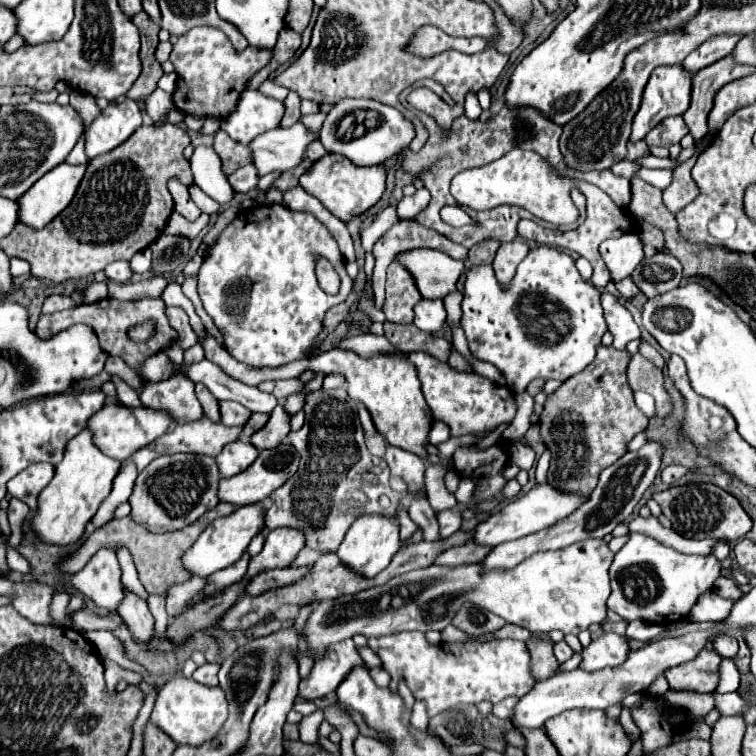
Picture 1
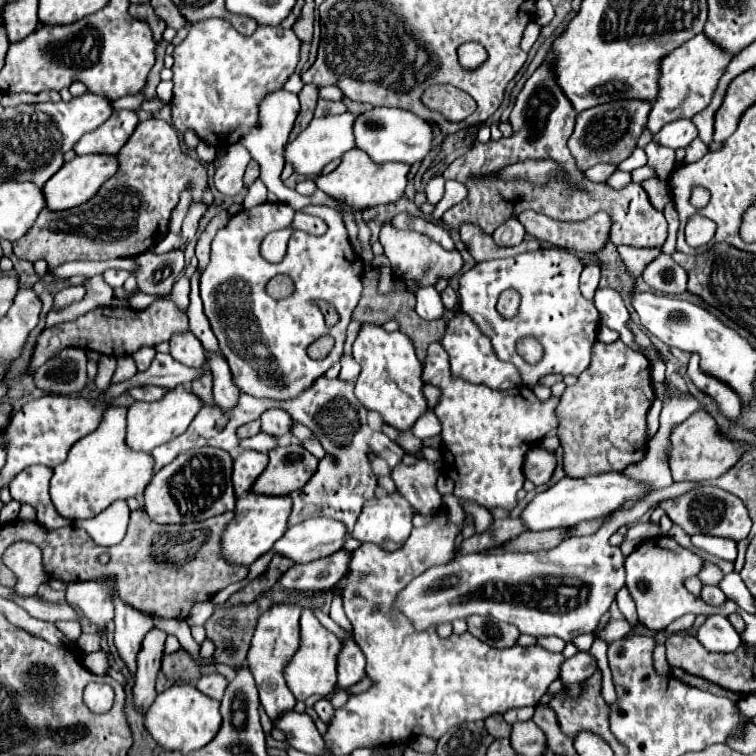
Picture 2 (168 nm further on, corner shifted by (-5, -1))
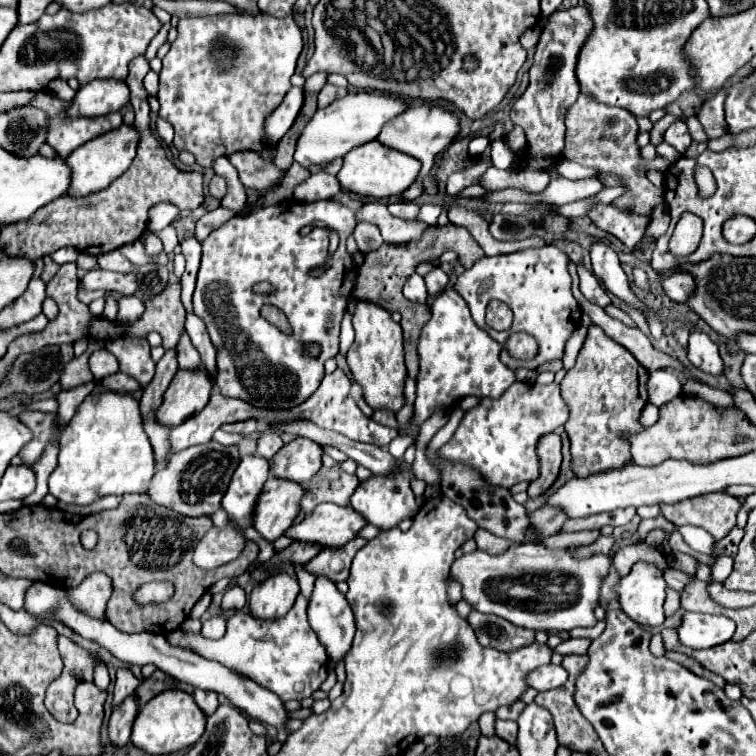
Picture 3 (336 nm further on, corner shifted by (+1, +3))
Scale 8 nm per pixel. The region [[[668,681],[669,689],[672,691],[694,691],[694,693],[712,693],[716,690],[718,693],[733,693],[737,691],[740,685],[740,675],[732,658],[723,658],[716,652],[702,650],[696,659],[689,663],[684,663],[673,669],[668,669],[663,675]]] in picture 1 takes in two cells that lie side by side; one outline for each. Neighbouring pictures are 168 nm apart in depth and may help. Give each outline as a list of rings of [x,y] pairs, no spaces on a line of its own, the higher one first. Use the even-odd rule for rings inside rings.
[[[702,650],[696,659],[673,669],[663,675],[672,691],[694,691],[694,693],[712,693],[717,688],[718,669],[722,656],[716,652]]]
[[[723,658],[718,669],[719,681],[717,688],[718,693],[733,693],[737,691],[740,685],[740,675],[737,667],[735,666],[732,658]]]

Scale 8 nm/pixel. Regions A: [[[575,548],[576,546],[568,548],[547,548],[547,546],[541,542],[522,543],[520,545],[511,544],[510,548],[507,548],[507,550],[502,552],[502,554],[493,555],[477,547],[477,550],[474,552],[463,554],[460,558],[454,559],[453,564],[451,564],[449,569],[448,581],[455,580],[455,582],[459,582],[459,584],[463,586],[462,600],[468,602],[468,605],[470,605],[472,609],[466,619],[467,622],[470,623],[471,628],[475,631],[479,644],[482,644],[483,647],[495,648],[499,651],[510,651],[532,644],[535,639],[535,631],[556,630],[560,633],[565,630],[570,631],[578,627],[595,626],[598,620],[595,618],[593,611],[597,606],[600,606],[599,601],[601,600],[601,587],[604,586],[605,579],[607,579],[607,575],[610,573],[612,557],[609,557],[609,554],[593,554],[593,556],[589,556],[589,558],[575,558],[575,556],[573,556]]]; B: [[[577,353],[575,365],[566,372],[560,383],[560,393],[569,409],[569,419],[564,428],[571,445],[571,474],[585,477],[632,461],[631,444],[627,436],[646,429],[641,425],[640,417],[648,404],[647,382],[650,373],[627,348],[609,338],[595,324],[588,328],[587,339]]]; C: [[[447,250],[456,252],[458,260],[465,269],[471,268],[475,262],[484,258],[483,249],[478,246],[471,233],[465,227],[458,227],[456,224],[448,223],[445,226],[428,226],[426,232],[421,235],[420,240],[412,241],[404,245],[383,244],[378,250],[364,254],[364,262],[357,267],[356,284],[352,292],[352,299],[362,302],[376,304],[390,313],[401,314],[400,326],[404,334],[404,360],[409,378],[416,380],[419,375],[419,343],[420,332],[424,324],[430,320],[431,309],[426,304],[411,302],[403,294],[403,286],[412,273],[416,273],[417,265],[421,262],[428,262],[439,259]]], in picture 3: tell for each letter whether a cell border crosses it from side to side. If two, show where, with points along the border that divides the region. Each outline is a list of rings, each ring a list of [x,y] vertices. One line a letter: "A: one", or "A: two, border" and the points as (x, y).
A: two, border (472, 609), (483, 613), (499, 615), (512, 623), (534, 631)
B: one
C: one

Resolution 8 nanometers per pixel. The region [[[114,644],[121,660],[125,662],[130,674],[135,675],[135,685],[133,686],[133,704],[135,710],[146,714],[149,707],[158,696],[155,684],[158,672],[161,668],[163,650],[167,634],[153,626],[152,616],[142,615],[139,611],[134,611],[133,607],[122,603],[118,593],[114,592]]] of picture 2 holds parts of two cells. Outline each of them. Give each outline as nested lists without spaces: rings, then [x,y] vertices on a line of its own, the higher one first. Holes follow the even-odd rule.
[[[114,592],[114,644],[121,660],[125,662],[130,674],[137,673],[137,653],[141,651],[145,635],[154,628],[152,616],[142,615],[133,607],[122,603]]]
[[[157,627],[150,629],[145,635],[141,651],[137,653],[137,673],[133,686],[133,704],[135,710],[146,714],[149,707],[158,696],[155,684],[158,672],[161,668],[163,650],[167,634]]]

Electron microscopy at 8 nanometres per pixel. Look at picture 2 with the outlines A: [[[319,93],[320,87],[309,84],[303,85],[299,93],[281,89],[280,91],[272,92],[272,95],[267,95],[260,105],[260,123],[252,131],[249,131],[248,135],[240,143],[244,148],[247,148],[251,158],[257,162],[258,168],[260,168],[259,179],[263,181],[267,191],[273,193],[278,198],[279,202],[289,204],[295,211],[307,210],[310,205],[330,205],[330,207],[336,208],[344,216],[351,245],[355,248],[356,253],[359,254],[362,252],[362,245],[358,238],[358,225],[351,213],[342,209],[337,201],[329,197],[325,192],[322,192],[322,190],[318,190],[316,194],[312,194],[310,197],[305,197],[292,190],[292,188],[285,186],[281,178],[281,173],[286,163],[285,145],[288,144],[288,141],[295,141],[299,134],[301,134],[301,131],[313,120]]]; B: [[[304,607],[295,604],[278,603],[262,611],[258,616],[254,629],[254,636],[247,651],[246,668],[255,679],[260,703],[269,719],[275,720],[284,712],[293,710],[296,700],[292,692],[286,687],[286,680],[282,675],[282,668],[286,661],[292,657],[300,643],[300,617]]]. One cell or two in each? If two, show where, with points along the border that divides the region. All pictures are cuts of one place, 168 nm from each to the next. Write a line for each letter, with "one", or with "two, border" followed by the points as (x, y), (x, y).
A: two, border (298, 93), (299, 111), (290, 129), (290, 140)
B: one

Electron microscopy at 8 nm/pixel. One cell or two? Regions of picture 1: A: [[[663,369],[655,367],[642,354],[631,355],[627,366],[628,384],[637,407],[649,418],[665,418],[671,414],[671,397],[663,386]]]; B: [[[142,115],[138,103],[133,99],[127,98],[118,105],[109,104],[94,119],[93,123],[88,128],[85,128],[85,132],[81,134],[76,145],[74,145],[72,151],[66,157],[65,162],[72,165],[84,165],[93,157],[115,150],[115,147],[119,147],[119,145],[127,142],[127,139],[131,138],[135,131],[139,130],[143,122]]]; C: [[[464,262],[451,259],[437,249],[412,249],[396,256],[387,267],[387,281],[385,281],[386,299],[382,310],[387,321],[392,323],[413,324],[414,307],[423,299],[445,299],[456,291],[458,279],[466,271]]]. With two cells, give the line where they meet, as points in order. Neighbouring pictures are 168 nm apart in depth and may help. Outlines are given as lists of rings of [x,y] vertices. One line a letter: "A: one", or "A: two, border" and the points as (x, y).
A: two, border (633, 391), (636, 389), (645, 390), (653, 398), (655, 415)
B: two, border (85, 132), (84, 149), (85, 154), (89, 158)
C: two, border (395, 260), (398, 259), (412, 274), (417, 290), (422, 297)

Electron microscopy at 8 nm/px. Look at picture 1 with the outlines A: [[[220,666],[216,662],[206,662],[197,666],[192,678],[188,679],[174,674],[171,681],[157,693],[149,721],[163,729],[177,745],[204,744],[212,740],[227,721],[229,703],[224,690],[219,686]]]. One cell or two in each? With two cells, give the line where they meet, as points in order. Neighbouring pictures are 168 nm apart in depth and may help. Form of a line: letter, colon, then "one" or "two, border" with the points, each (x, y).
A: two, border (190, 678), (204, 684), (218, 686)

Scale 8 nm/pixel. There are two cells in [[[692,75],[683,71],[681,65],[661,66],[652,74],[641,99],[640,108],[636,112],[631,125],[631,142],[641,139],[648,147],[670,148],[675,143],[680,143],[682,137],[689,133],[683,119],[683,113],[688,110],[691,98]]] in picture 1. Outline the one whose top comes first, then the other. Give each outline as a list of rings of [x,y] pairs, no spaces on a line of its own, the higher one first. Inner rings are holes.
[[[681,65],[661,66],[652,74],[641,99],[640,108],[636,112],[631,125],[631,142],[643,140],[647,133],[654,129],[658,123],[670,116],[681,115],[688,110],[691,98],[692,75],[683,71]]]
[[[676,115],[663,119],[654,129],[651,129],[644,137],[648,147],[670,148],[675,143],[680,143],[682,137],[687,135],[688,127],[683,116]]]

